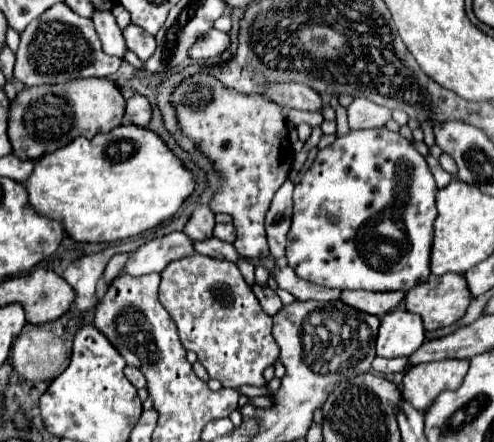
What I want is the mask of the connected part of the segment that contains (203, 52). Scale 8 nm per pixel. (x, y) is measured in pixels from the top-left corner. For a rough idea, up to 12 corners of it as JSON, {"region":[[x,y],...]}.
{"region":[[211,29],[203,41],[191,45],[195,61],[221,55],[229,47],[229,35]]}

